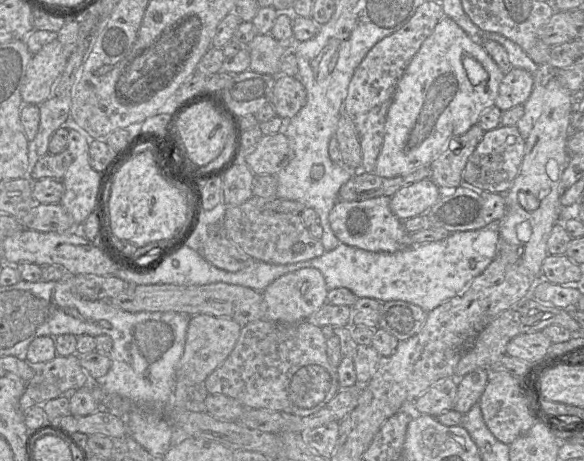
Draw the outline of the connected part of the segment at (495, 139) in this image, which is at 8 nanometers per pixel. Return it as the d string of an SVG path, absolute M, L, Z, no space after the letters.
M516 125L499 126L485 132L483 138L468 158L460 186L505 194L517 177L525 152L525 139Z

